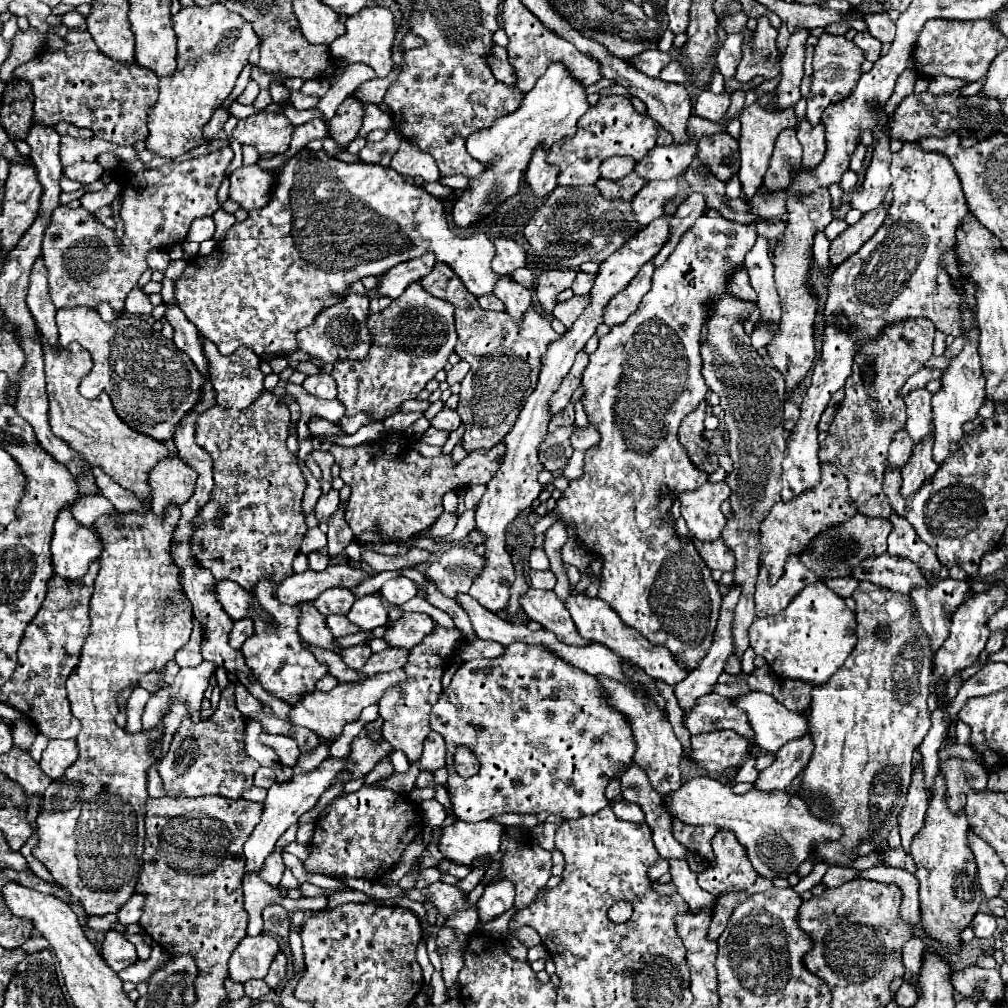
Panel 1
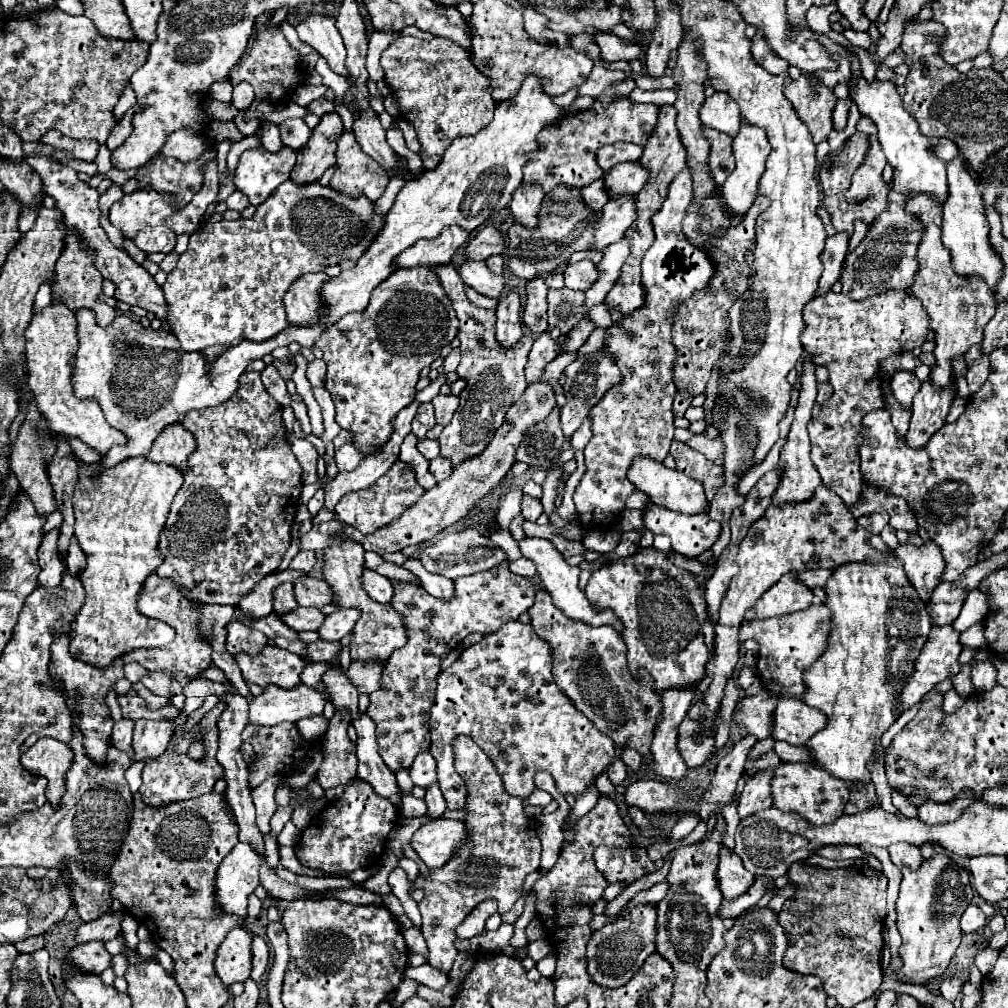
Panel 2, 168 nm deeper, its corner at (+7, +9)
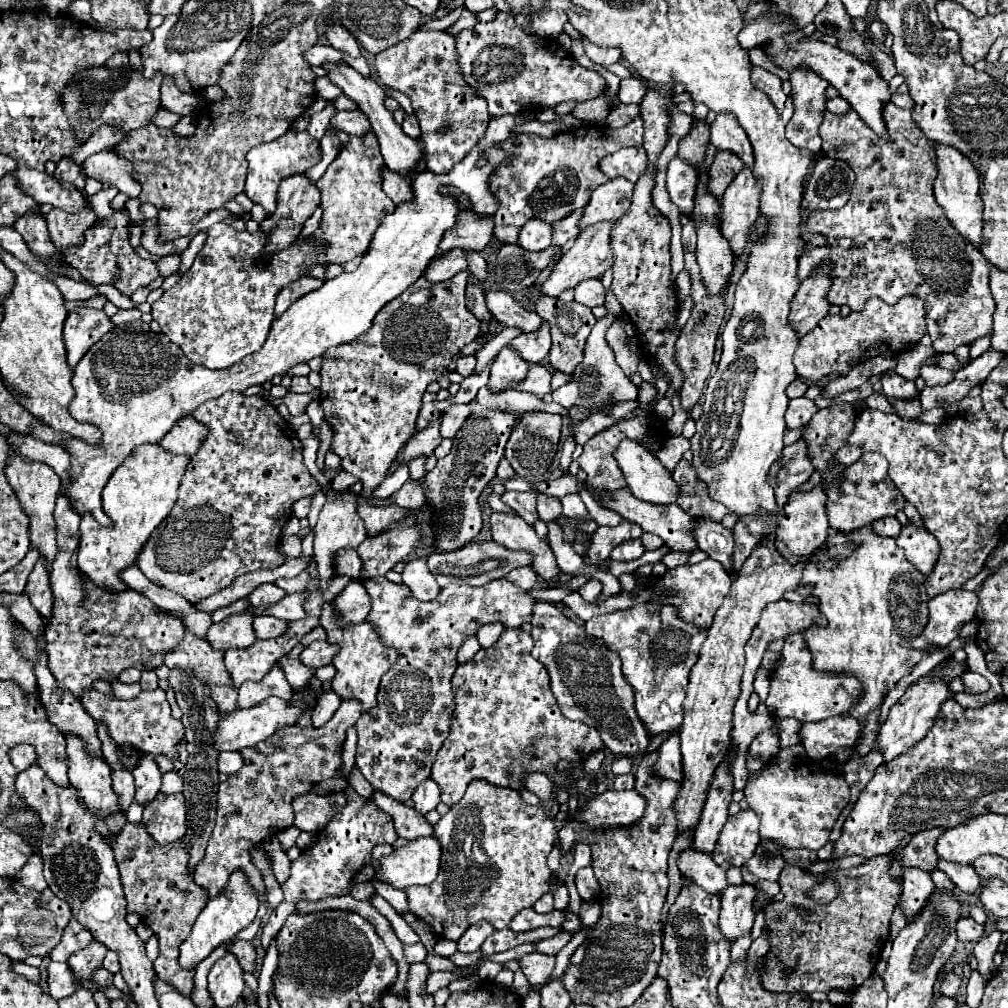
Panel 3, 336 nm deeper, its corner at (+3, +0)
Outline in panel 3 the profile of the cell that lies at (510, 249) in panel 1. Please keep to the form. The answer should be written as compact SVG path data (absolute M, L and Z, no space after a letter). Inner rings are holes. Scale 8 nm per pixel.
M453 249L445 255L439 255L431 261L431 265L425 269L425 277L431 279L433 283L437 281L443 281L443 279L449 279L453 275L457 275L459 271L465 271L467 269L467 259L465 259L465 253L461 249Z

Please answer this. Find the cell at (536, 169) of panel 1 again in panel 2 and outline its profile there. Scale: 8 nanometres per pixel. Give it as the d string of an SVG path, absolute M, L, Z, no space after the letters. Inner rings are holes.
M519 186L517 192L513 194L513 202L509 204L513 220L533 230L539 224L537 216L539 216L543 198L545 194L543 190L539 190L539 186Z

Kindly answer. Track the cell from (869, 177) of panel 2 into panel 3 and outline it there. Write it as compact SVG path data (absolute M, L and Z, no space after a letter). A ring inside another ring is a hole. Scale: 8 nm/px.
M887 103L883 117L891 133L891 143L875 135L853 109L843 117L827 113L825 121L819 127L825 155L847 161L855 171L855 185L851 191L851 199L845 207L813 211L807 217L809 231L817 231L829 237L831 255L827 255L825 259L835 263L835 269L833 285L827 299L829 303L849 305L851 311L861 311L869 297L879 297L887 303L895 303L903 295L925 297L927 333L933 341L933 349L953 353L957 347L971 345L975 339L981 339L991 333L995 311L995 301L991 299L989 291L991 263L981 255L981 251L971 247L949 225L949 221L943 215L943 209L935 201L935 143L923 135L923 131L911 119L911 111Z

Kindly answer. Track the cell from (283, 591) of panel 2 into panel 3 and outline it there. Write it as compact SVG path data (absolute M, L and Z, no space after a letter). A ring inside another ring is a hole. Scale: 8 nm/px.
M265 583L265 585L259 585L251 595L249 595L249 601L251 605L255 607L271 607L275 603L279 603L279 599L283 599L287 593L277 587L275 583Z

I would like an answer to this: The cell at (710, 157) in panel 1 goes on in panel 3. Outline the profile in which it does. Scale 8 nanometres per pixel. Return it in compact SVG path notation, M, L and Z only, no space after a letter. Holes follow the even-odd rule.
M717 151L711 165L711 193L723 195L741 169L743 161L737 155L731 155L731 151Z

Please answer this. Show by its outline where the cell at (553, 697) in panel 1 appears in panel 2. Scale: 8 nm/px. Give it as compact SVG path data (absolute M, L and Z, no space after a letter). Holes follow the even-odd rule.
M513 620L513 622L503 624L497 632L491 632L491 634L483 636L481 642L477 642L477 644L465 648L463 654L461 654L449 668L445 668L445 670L439 674L439 678L437 678L437 696L435 696L435 702L433 702L433 706L431 706L431 748L429 748L429 752L431 752L431 756L433 756L435 762L437 762L439 788L441 788L441 792L443 792L445 800L447 800L447 808L451 808L451 810L459 810L459 808L463 806L463 802L467 800L467 788L463 786L463 778L455 772L455 766L453 766L453 760L455 760L455 756L453 756L453 742L455 742L455 738L461 736L461 734L463 734L463 736L469 736L475 744L481 746L481 750L491 758L491 762L493 762L495 768L499 770L499 774L501 774L501 778L503 778L503 784L505 784L505 790L507 790L511 796L519 796L519 798L527 798L527 796L535 790L533 776L535 776L535 772L539 772L539 770L545 770L545 772L549 772L549 774L553 776L553 780L555 780L555 784L557 784L557 788L559 788L561 794L571 792L573 796L579 796L579 794L583 794L583 792L587 790L589 782L593 782L593 780L613 762L613 758L615 758L615 744L611 742L611 738L605 736L605 734L601 734L599 730L595 730L593 722L591 722L589 718L585 718L583 714L579 714L579 710L575 710L575 706L571 706L571 702L567 702L567 698L563 698L563 692L555 686L555 680L553 680L553 674L551 674L551 648L547 646L547 642L543 642L541 638L535 638L535 632L531 630L531 626L529 626L529 624L523 624L523 622L519 622L519 620Z

